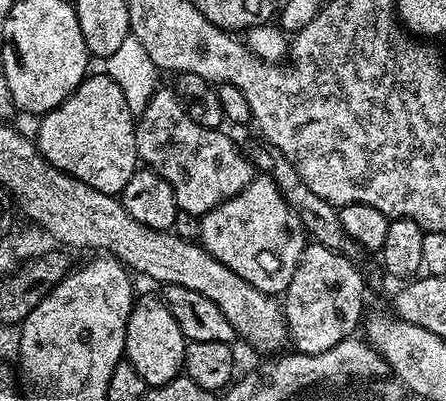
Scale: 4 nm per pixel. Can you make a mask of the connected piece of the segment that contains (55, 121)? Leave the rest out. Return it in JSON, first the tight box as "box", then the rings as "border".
{"box":[37,73,140,197],"border":[[[90,73],[59,107],[37,120],[38,152],[56,169],[84,181],[84,185],[118,197],[140,163],[135,122],[135,112],[128,109],[120,85],[104,73]]]}

